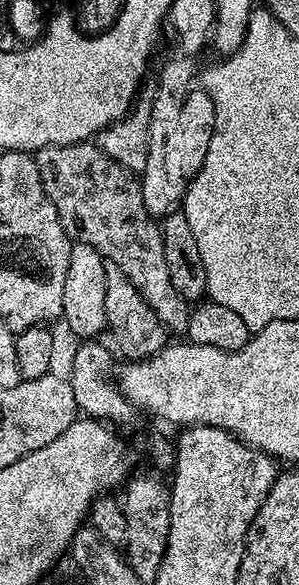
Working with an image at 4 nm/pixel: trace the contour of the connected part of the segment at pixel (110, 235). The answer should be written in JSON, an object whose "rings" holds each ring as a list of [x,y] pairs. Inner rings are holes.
{"rings":[[[94,142],[49,144],[38,149],[36,159],[44,190],[71,241],[92,246],[103,258],[116,262],[128,282],[140,290],[144,302],[152,306],[156,318],[171,333],[185,333],[192,304],[172,286],[162,229],[144,206],[139,177],[104,154]]]}

